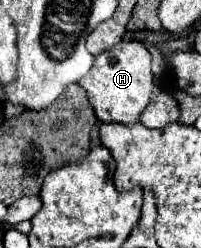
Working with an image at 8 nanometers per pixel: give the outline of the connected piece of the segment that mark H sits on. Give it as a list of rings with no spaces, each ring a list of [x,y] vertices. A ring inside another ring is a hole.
[[[119,42],[115,48],[99,54],[89,74],[79,80],[79,84],[87,90],[89,102],[101,122],[121,122],[133,126],[139,122],[141,112],[151,100],[155,78],[151,72],[151,54],[141,42]]]

